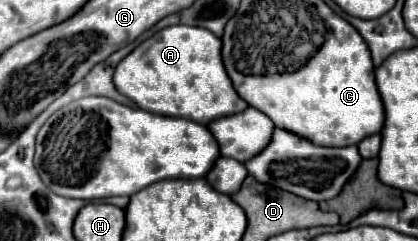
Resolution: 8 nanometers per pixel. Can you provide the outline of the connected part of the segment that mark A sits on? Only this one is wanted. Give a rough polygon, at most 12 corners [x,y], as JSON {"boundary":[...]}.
{"boundary":[[166,27],[118,63],[144,111],[208,125],[248,109],[222,41]]}

